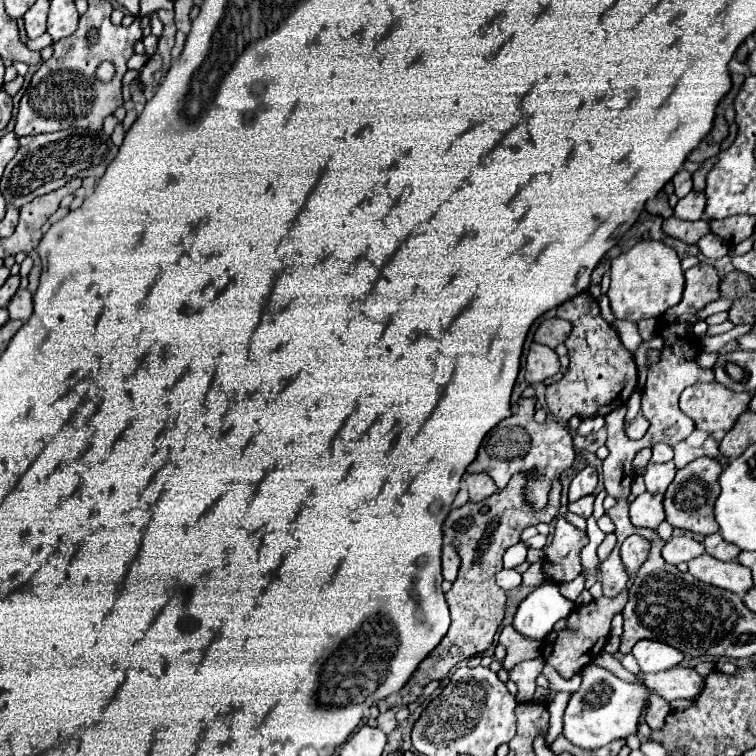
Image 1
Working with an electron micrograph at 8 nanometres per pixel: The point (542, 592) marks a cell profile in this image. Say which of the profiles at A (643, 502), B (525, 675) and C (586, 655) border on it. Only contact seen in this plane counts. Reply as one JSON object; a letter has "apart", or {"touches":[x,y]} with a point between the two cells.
{"A":"apart","B":"apart","C":{"touches":[571,612]}}

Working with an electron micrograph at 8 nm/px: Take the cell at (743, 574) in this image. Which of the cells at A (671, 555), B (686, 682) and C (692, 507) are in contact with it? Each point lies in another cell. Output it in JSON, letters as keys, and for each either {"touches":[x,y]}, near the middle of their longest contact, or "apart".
{"A":{"touches":[696,556]},"B":"apart","C":"apart"}

